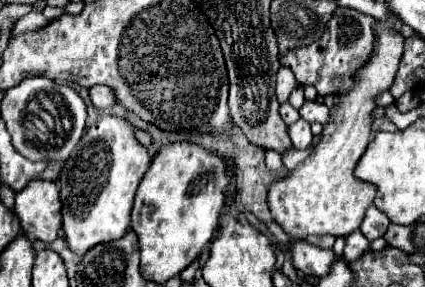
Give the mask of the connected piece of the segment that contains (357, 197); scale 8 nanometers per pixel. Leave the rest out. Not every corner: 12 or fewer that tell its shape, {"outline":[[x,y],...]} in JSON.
{"outline":[[378,22],[376,50],[316,152],[274,182],[268,206],[292,238],[348,236],[376,186],[354,168],[374,96],[404,38]]}

